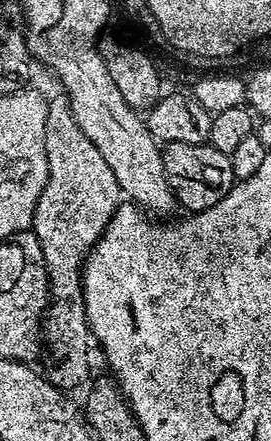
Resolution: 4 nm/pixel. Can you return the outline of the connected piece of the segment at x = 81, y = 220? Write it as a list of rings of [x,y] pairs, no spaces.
[[[58,94],[54,100],[47,103],[47,126],[43,130],[43,146],[47,156],[47,170],[49,177],[43,186],[43,194],[39,194],[39,202],[35,206],[32,231],[39,242],[39,250],[43,250],[43,262],[49,279],[49,307],[43,317],[43,328],[53,339],[53,356],[57,361],[53,369],[47,372],[49,379],[56,388],[70,390],[76,384],[81,384],[89,376],[89,344],[91,333],[87,314],[85,313],[85,299],[81,289],[81,265],[85,263],[85,256],[93,247],[95,241],[101,237],[105,227],[109,224],[118,205],[123,202],[123,193],[115,174],[111,174],[111,166],[95,150],[91,138],[79,130],[79,124],[71,114],[69,97]]]

